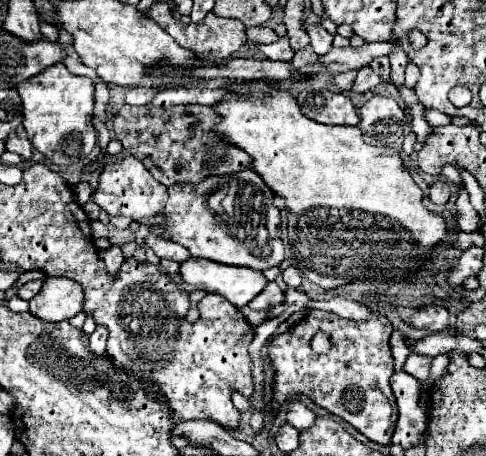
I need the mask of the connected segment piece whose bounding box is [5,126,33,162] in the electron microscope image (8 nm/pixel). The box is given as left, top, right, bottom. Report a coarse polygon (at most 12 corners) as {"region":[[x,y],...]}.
{"region":[[23,126],[13,130],[5,140],[7,150],[23,156],[33,156],[33,144]]}

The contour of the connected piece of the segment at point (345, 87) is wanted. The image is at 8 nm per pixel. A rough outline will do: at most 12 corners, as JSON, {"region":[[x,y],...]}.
{"region":[[358,70],[334,76],[340,91],[350,91]]}

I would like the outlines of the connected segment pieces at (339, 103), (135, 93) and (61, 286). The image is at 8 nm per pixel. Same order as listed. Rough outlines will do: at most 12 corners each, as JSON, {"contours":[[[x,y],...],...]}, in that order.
{"contours":[[[303,90],[301,112],[321,124],[359,124],[343,92]],[[137,86],[127,92],[127,104],[145,106],[159,90]],[[45,278],[29,312],[61,322],[83,310],[83,288]]]}

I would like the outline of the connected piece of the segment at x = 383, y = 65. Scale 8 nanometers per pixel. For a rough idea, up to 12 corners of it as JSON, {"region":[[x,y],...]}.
{"region":[[379,56],[369,66],[389,78],[389,56]]}

